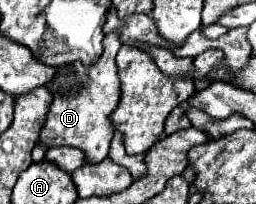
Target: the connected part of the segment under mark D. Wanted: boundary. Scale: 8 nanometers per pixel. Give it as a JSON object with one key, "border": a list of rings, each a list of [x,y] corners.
{"border":[[[107,34],[103,40],[103,56],[93,64],[91,68],[85,68],[79,62],[73,62],[67,72],[67,82],[81,84],[81,90],[69,90],[69,92],[53,92],[53,102],[49,106],[49,112],[45,116],[45,122],[39,132],[39,144],[53,148],[53,146],[73,146],[79,148],[85,154],[85,164],[99,164],[107,158],[113,128],[109,124],[109,114],[119,104],[119,76],[115,66],[115,56],[121,48],[119,34]]]}

